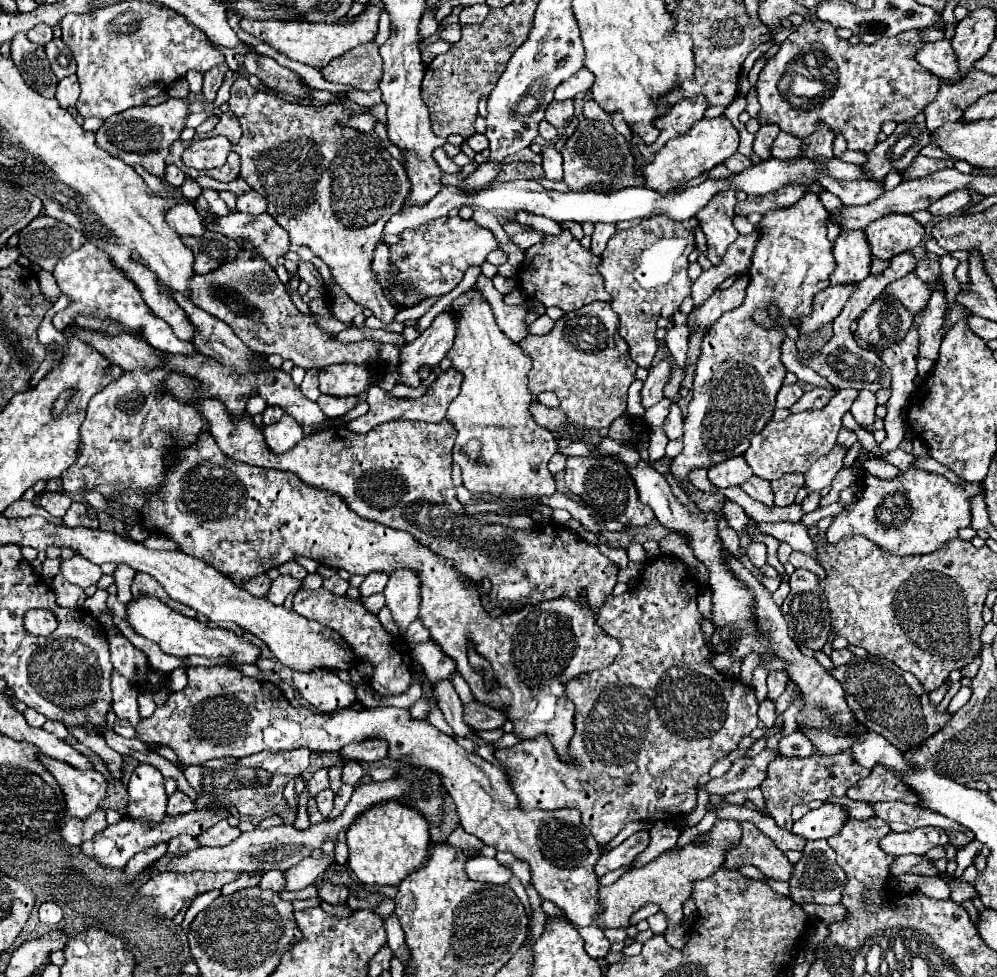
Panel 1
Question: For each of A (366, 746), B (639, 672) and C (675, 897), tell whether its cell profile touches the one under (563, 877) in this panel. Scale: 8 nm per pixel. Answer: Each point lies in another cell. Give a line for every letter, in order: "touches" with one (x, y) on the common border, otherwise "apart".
A: touches (369, 738)
B: touches (554, 809)
C: touches (598, 905)

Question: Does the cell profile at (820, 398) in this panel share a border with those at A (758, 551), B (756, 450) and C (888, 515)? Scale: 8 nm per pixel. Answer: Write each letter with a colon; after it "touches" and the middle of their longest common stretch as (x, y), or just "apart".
A: apart
B: touches (818, 408)
C: apart

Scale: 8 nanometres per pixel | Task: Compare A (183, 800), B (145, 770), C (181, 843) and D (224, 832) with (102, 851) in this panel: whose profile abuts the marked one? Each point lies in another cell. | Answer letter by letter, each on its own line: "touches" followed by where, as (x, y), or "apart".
A: touches (181, 813)
B: touches (145, 819)
C: touches (180, 834)
D: touches (212, 826)

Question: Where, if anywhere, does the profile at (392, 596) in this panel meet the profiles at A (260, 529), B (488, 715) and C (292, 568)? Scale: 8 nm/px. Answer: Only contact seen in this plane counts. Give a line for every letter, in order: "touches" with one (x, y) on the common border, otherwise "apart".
A: touches (420, 584)
B: apart
C: apart

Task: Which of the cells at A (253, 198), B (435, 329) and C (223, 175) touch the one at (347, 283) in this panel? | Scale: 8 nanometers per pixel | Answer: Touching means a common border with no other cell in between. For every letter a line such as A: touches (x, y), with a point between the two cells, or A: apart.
A: touches (263, 198)
B: apart
C: touches (239, 161)

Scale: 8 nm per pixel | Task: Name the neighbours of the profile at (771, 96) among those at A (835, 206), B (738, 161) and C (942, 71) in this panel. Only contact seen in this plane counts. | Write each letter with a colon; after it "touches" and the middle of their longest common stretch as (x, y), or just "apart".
A: apart
B: apart
C: touches (924, 67)

